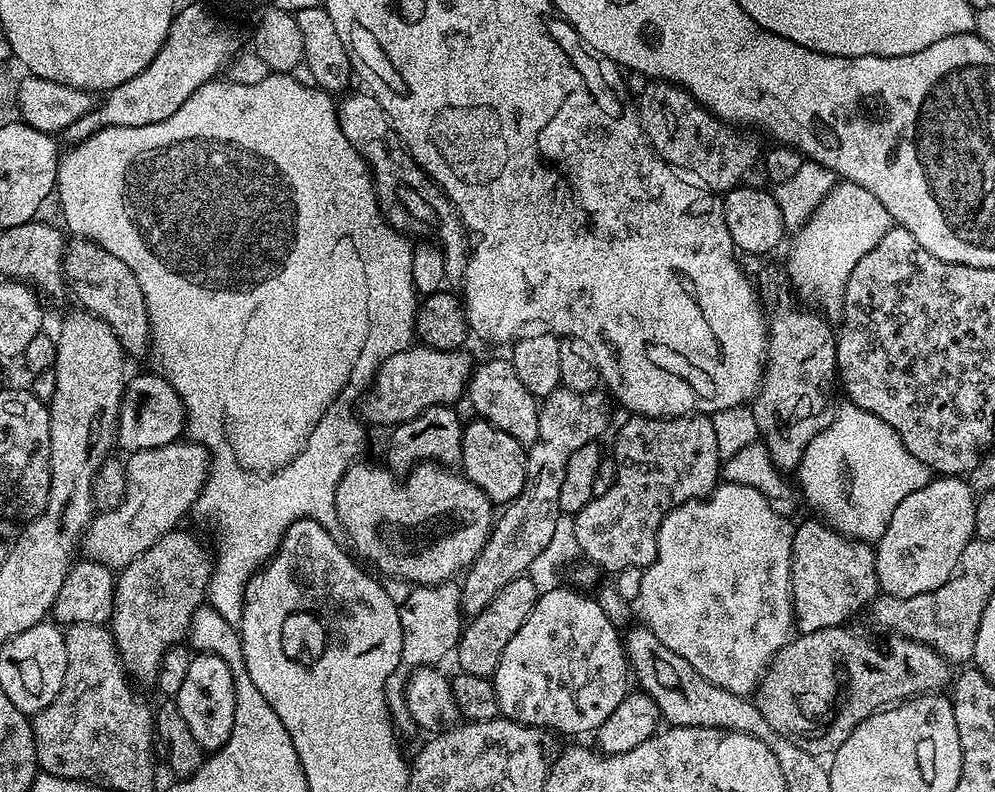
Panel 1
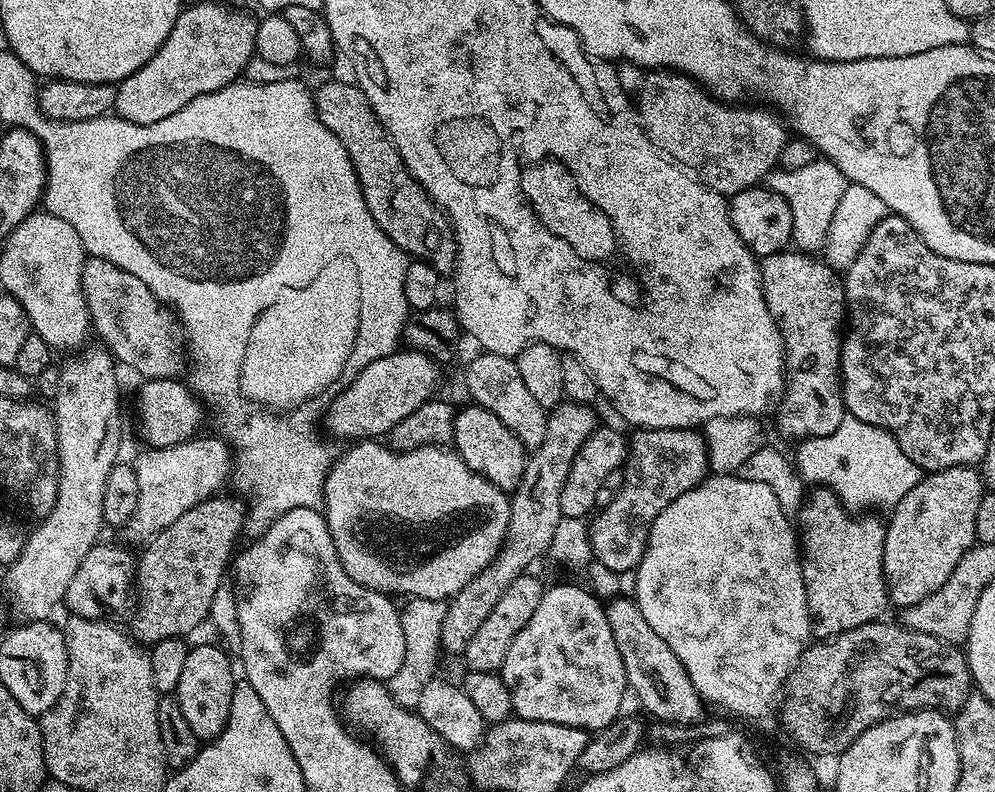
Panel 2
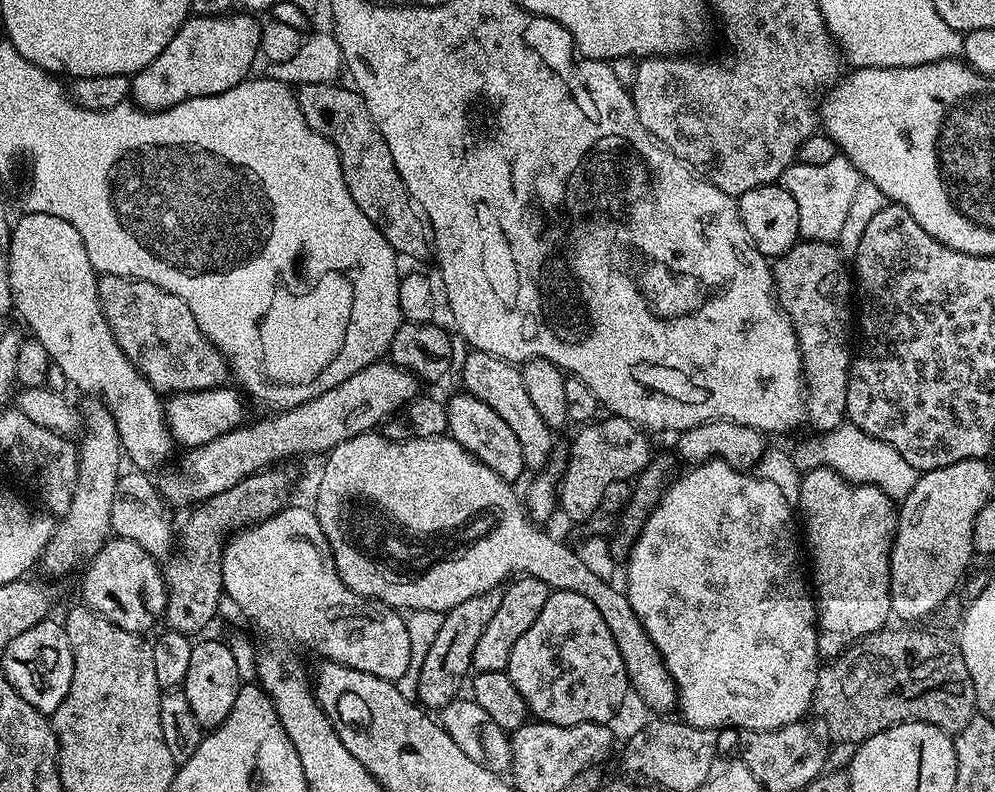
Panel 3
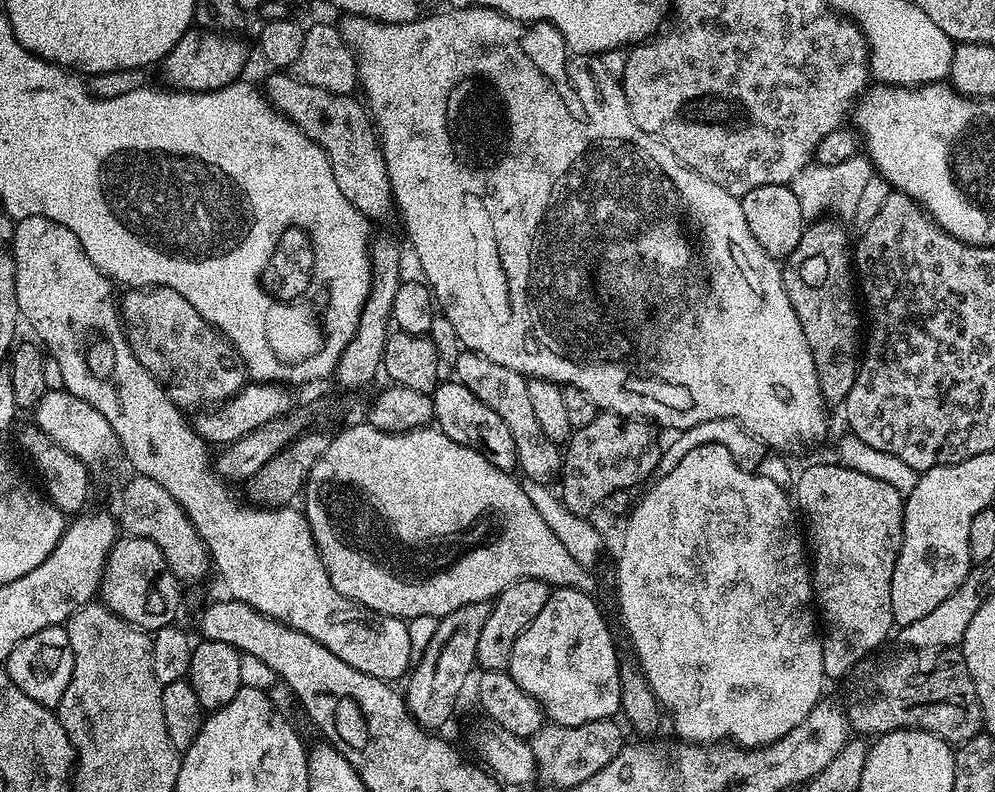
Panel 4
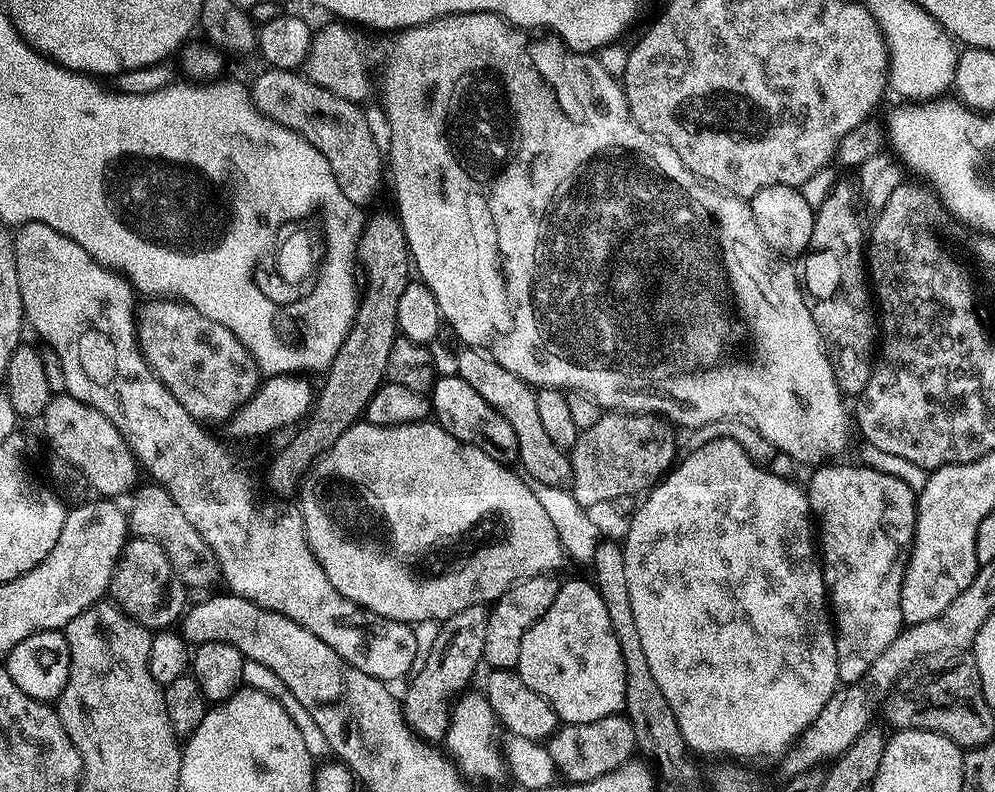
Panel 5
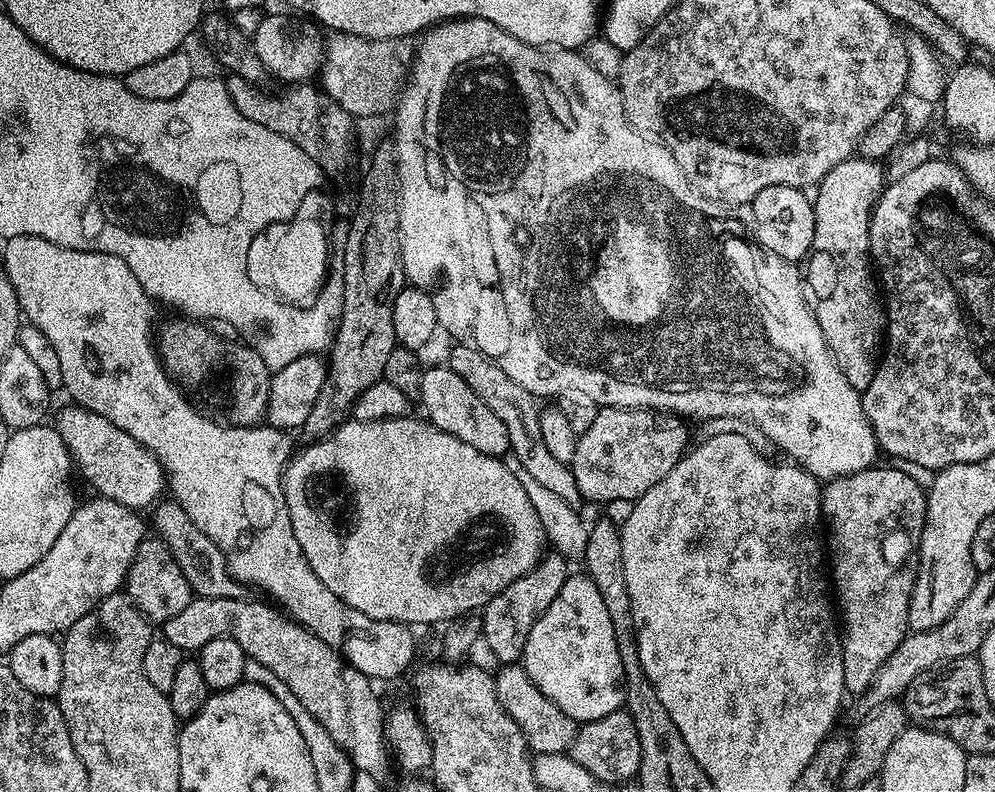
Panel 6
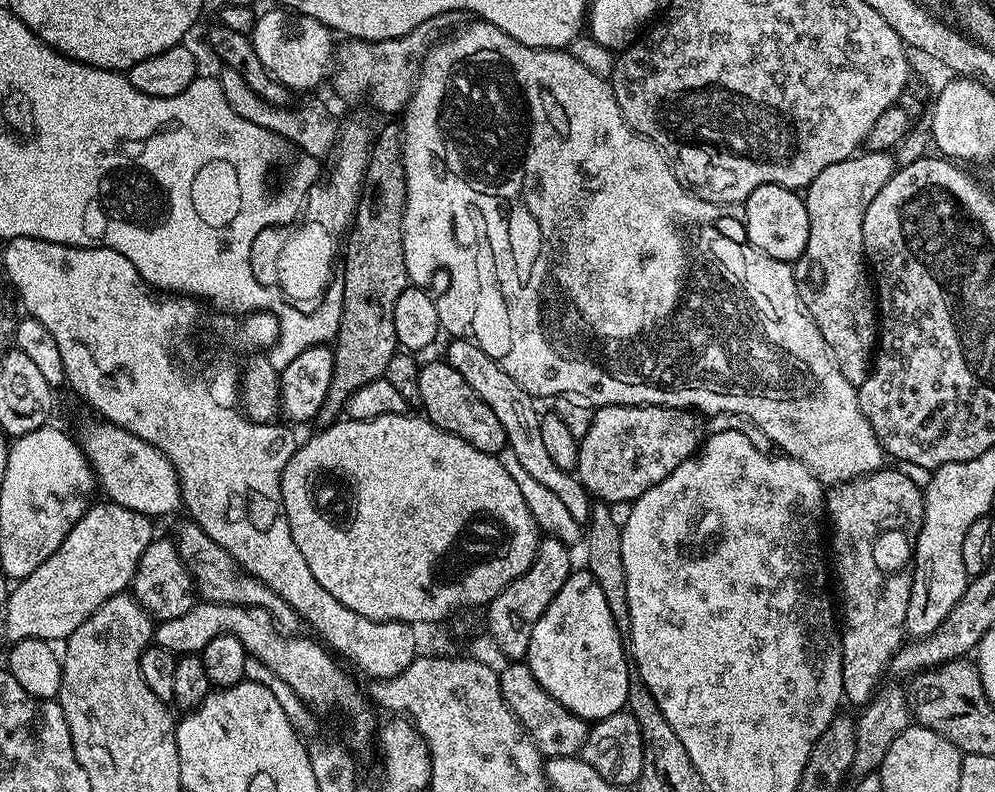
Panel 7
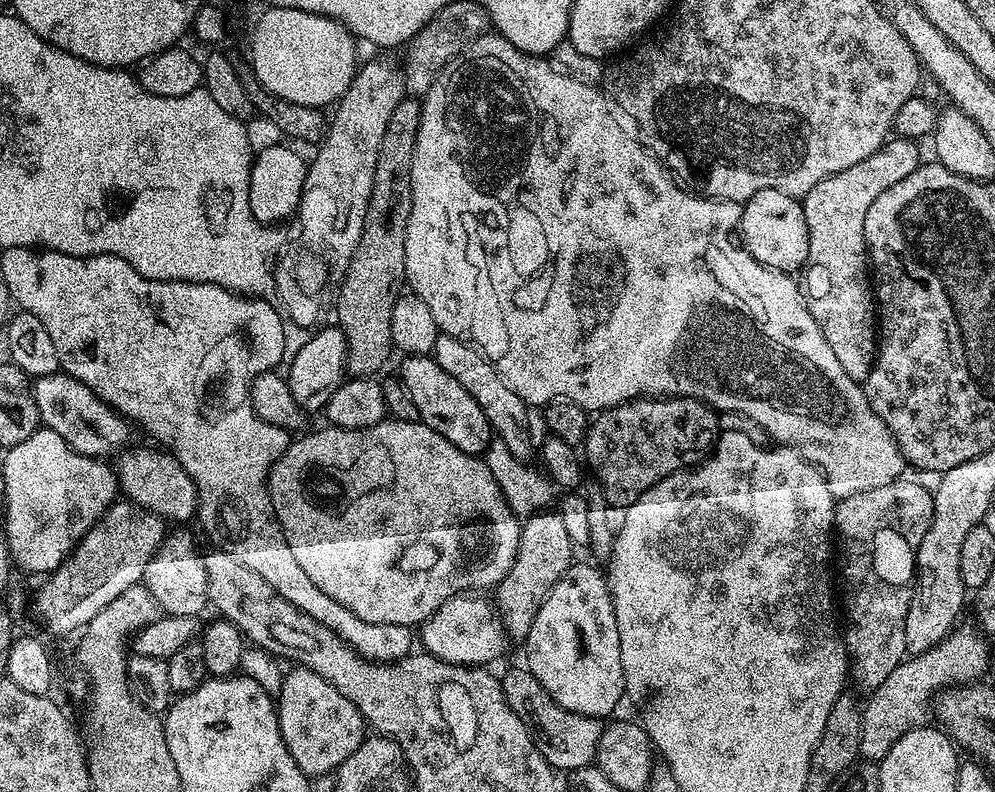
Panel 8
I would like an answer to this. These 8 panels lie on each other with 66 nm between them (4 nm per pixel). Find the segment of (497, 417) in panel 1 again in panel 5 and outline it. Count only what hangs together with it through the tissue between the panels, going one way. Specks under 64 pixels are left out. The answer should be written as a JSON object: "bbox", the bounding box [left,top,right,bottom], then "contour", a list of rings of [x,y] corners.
{"bbox":[455,346,572,488],"contour":[[[464,346],[459,350],[461,352],[456,356],[455,375],[470,382],[470,386],[474,386],[474,390],[478,390],[478,394],[482,394],[482,398],[486,398],[486,402],[490,402],[490,406],[494,406],[494,410],[498,410],[498,414],[502,414],[506,422],[510,422],[510,427],[514,429],[514,438],[518,438],[519,467],[535,483],[555,488],[568,488],[572,483],[572,462],[569,453],[554,446],[554,442],[550,442],[550,437],[546,435],[546,429],[542,427],[538,415],[538,402],[533,385],[510,374],[506,366],[498,366],[498,362],[494,362],[492,356],[478,348]]]}

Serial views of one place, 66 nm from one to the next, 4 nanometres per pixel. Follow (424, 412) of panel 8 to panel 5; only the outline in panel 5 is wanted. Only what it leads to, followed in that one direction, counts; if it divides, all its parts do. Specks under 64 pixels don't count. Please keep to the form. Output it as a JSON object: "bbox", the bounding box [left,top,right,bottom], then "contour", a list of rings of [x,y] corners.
{"bbox":[430,374,518,462],"contour":[[[455,374],[449,376],[441,375],[432,386],[430,393],[432,401],[432,412],[435,423],[440,424],[454,438],[458,438],[463,444],[474,446],[490,458],[501,462],[512,462],[518,457],[518,438],[514,438],[514,429],[510,427],[510,422],[470,386],[463,378]]]}

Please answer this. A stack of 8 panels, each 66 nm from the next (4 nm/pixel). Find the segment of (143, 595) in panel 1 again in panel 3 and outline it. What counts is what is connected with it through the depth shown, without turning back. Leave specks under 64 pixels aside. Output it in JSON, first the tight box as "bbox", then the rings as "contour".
{"bbox":[162,466,291,634],"contour":[[[273,466],[242,478],[238,486],[230,486],[230,490],[222,490],[222,494],[199,501],[189,511],[193,512],[189,514],[184,529],[180,528],[178,532],[178,551],[168,556],[162,568],[164,584],[168,587],[168,601],[162,620],[171,631],[185,634],[200,632],[215,618],[224,596],[222,554],[226,538],[289,507],[288,495],[291,492],[291,470],[288,466]]]}

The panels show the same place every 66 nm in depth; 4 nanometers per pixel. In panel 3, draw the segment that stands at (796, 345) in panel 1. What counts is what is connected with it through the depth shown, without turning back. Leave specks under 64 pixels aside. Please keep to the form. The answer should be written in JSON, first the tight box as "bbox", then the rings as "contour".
{"bbox":[771,240,854,434],"contour":[[[804,240],[771,265],[780,311],[788,317],[800,340],[806,381],[806,420],[820,434],[845,423],[848,371],[854,359],[854,280],[849,269],[848,272],[844,269],[845,261],[830,254],[836,247],[835,243]]]}

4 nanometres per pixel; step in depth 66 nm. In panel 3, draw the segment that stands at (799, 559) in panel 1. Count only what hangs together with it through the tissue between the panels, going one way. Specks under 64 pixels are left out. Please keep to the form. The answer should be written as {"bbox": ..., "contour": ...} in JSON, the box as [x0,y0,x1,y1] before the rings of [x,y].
{"bbox":[798,468,898,654],"contour":[[[810,468],[807,469],[801,478],[801,498],[798,505],[798,512],[804,515],[804,524],[802,520],[802,536],[812,547],[812,572],[810,568],[810,580],[814,585],[814,599],[816,601],[818,612],[818,635],[816,637],[816,646],[821,653],[839,654],[847,650],[848,645],[855,644],[864,636],[869,636],[880,631],[889,623],[892,616],[892,603],[890,602],[890,562],[888,555],[892,553],[892,543],[896,537],[896,518],[898,515],[897,501],[869,484],[852,484],[842,474],[838,474],[829,468]]]}

